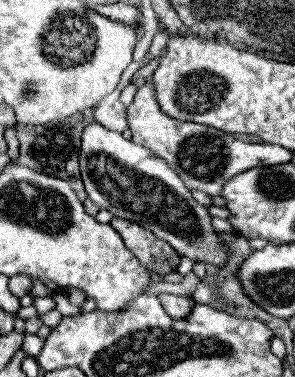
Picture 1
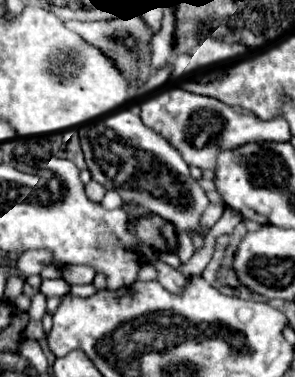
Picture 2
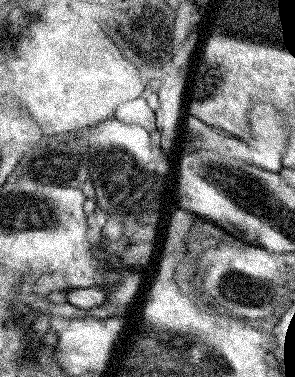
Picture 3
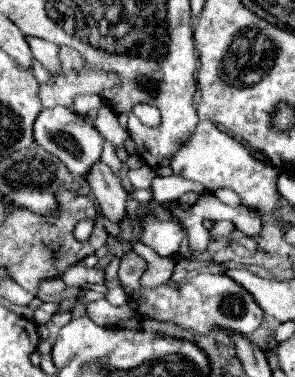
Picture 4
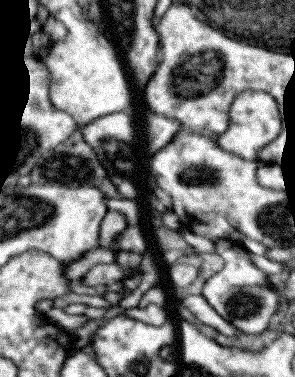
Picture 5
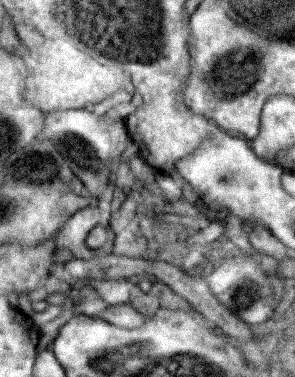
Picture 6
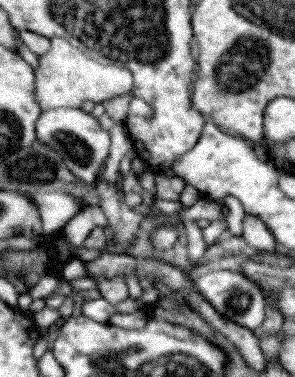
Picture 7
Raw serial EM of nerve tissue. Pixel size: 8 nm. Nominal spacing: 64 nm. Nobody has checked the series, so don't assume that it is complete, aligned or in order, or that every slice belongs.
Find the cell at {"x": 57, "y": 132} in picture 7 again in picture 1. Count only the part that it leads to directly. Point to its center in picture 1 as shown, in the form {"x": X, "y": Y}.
{"x": 131, "y": 181}

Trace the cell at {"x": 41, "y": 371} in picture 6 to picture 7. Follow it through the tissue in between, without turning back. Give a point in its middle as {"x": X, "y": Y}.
{"x": 48, "y": 366}

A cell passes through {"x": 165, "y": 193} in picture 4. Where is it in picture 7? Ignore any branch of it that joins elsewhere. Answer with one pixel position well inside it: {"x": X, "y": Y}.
{"x": 170, "y": 189}

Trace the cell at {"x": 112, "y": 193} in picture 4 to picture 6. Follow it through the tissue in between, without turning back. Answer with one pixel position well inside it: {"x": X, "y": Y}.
{"x": 129, "y": 242}

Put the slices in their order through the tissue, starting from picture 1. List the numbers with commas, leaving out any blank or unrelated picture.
1, 2, 3, 5, 6, 7, 4

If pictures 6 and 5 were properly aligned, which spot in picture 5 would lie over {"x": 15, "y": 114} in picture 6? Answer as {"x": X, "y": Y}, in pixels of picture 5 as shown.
{"x": 43, "y": 118}

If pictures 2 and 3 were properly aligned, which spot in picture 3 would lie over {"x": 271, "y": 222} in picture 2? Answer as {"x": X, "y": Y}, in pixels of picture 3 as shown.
{"x": 261, "y": 244}

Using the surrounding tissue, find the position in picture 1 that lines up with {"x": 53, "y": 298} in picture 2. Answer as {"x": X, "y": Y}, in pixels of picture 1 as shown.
{"x": 48, "y": 317}

